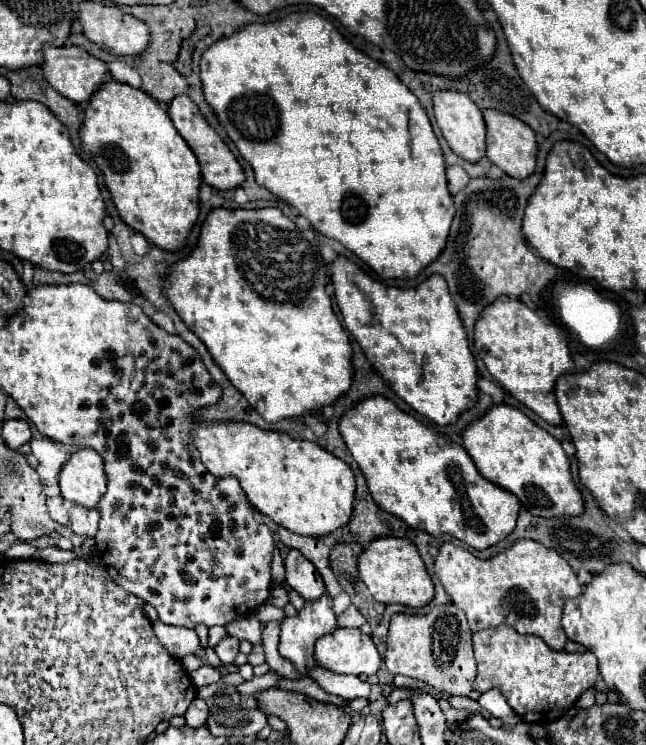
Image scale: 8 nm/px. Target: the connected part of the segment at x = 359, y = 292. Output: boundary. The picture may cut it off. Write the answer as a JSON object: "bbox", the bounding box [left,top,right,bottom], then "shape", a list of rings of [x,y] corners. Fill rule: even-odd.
{"bbox":[332,256,476,426],"shape":[[[338,256],[332,264],[332,284],[344,326],[404,402],[440,426],[454,424],[462,412],[476,406],[476,360],[448,284],[440,274],[430,276],[416,288],[404,290],[374,280],[354,262]]]}

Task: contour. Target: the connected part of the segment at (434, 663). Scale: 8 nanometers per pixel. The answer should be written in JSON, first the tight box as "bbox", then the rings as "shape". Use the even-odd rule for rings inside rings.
{"bbox":[384,604,476,696],"shape":[[[444,604],[424,616],[394,614],[388,630],[384,664],[392,674],[404,674],[436,690],[468,696],[476,676],[476,660],[472,652],[472,632],[464,612],[454,604]]]}

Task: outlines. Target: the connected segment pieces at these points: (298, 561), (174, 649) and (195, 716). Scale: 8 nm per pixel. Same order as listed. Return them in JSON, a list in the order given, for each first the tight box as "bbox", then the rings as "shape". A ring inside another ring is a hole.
[{"bbox":[284,550,326,600],"shape":[[[290,550],[284,562],[286,566],[286,582],[304,598],[318,600],[326,588],[324,582],[310,560],[306,560],[298,550]]]},{"bbox":[154,620,200,660],"shape":[[[158,620],[158,622],[154,622],[154,632],[160,638],[160,642],[166,646],[170,656],[174,656],[178,660],[188,654],[196,654],[196,650],[200,648],[200,640],[192,628],[170,626],[170,624],[162,624]]]},{"bbox":[184,698,208,728],"shape":[[[196,698],[196,700],[190,704],[190,708],[186,710],[184,718],[186,718],[186,724],[192,726],[192,728],[204,726],[204,724],[206,724],[206,718],[208,718],[208,706],[206,706],[200,698]]]}]

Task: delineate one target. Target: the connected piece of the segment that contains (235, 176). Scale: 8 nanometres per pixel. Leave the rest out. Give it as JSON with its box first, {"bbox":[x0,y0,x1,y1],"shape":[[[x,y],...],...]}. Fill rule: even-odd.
{"bbox":[170,96,246,190],"shape":[[[176,96],[170,102],[170,118],[172,118],[176,130],[180,132],[180,136],[184,136],[184,140],[188,142],[188,146],[196,154],[198,164],[202,168],[202,178],[208,186],[212,186],[216,190],[234,190],[244,184],[246,174],[244,174],[242,166],[238,164],[236,156],[230,152],[230,148],[224,144],[224,140],[216,134],[216,130],[204,120],[198,106],[188,96]]]}

